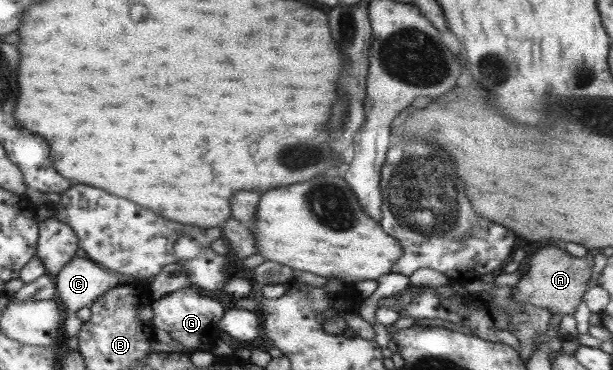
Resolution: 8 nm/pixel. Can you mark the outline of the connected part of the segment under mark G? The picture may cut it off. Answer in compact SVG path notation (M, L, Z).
M181 288L154 300L152 327L153 329L163 329L171 339L186 347L190 353L194 351L211 352L217 338L220 337L221 331L218 323L225 309L226 307L223 307L219 301L199 295L199 290L196 288Z

